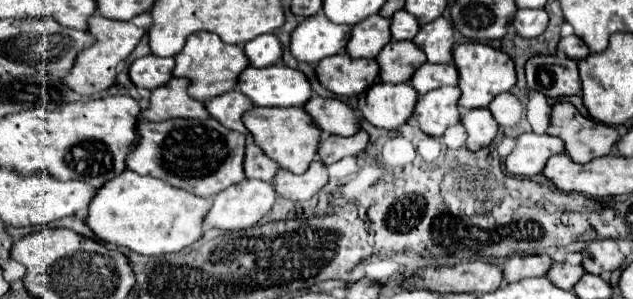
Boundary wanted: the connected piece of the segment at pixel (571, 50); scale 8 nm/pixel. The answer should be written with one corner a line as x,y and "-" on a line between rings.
567,36
567,38
561,38
559,44
557,44
557,50
563,52
567,58
573,58
573,60
581,60
589,54
589,48
587,44
577,38
577,36

